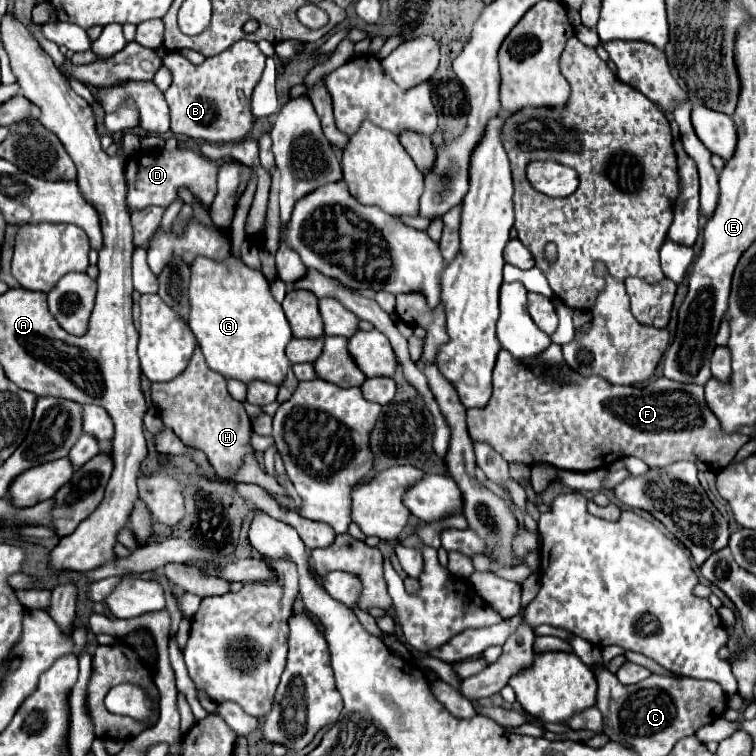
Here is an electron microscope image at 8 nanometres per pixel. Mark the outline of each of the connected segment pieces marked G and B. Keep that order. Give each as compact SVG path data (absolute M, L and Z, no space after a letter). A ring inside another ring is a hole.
M230 256L228 260L204 260L196 258L190 266L192 280L190 280L190 328L196 336L196 342L202 348L206 364L220 372L224 378L240 380L250 384L254 380L268 382L280 386L290 370L290 360L286 356L286 344L292 340L290 324L282 312L282 306L272 298L268 280L262 272L248 268L242 260Z
M240 40L218 56L206 58L200 66L190 64L178 52L166 56L164 64L172 70L174 82L166 90L166 100L172 114L170 130L190 138L208 142L242 142L256 118L252 114L252 92L264 72L264 54L254 42Z

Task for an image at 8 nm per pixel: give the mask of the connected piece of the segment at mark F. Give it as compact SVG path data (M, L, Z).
M552 344L540 356L524 360L516 360L510 352L500 350L492 370L492 384L494 392L488 404L468 410L468 432L472 440L488 442L508 462L524 462L526 466L532 466L534 462L548 462L564 470L590 472L608 468L616 458L636 456L648 466L668 466L688 460L696 462L702 472L718 472L726 468L734 454L750 440L744 434L724 436L724 432L720 432L718 420L704 404L704 386L680 384L668 378L660 378L644 386L612 386L598 376L580 378L578 372L572 372L572 368L564 364L558 344Z

